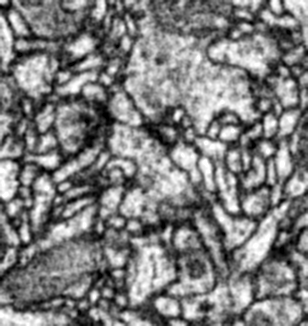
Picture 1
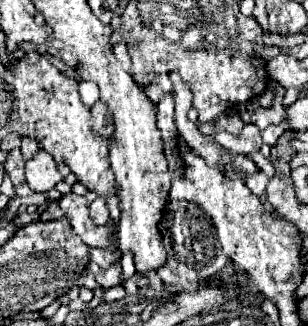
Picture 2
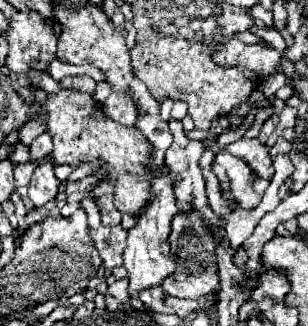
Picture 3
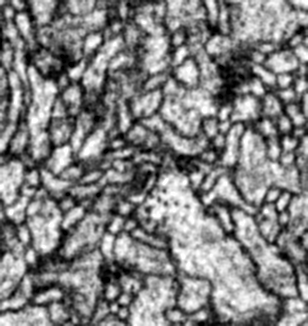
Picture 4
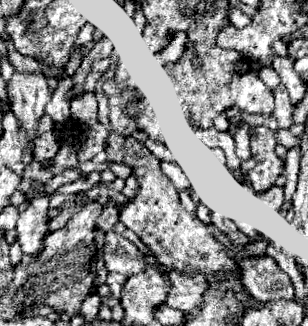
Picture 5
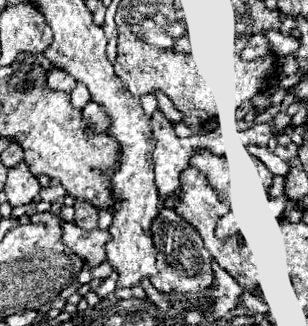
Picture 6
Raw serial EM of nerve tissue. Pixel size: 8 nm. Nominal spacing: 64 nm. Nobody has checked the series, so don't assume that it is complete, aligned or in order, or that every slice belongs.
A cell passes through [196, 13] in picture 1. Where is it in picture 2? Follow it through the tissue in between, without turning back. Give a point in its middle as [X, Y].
[181, 24]

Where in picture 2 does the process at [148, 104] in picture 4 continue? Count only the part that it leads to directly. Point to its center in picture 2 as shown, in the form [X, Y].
[100, 117]

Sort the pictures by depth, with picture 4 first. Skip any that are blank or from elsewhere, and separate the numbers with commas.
4, 5, 1, 3, 6, 2

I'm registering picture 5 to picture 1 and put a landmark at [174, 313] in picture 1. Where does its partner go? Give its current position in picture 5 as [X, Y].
[169, 317]

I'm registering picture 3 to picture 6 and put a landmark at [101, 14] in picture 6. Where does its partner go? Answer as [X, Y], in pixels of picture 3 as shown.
[112, 11]

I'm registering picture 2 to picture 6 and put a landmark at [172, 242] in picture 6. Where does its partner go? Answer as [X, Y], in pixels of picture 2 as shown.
[185, 238]

